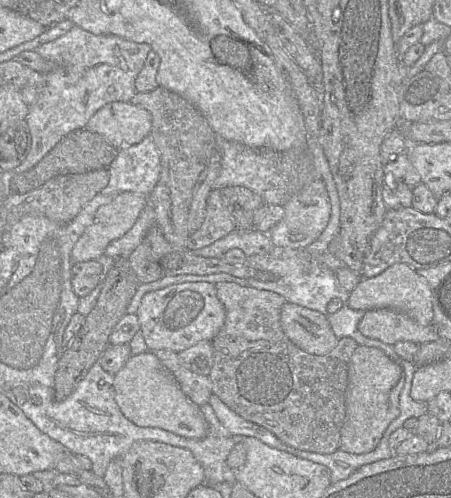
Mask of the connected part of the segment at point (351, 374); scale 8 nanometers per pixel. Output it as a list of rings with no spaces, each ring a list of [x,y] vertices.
[[[358,345],[348,367],[346,417],[341,429],[339,449],[352,454],[365,454],[374,450],[389,424],[399,416],[399,397],[404,384],[403,369],[383,351]]]

